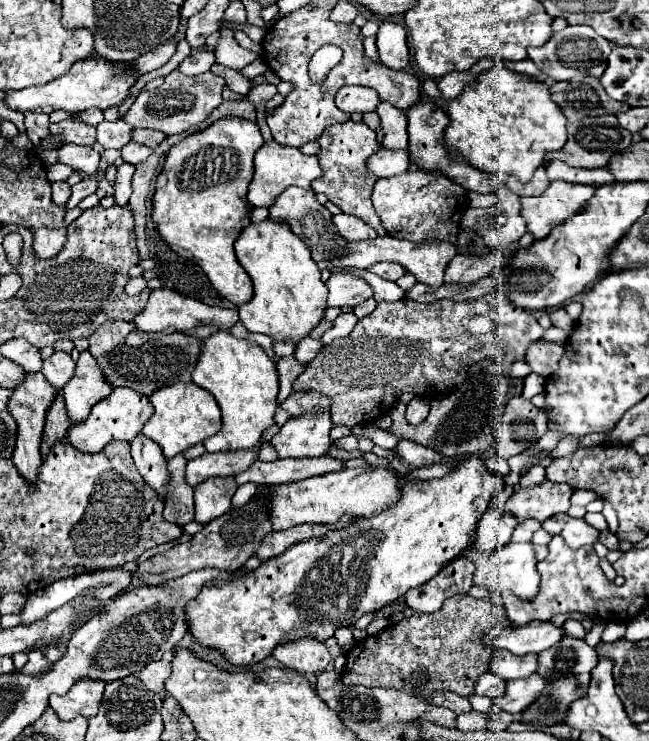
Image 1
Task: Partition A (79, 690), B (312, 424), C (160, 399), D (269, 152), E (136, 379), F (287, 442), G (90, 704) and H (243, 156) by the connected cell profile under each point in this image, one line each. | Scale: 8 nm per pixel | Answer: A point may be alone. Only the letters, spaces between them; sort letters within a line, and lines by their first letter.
A G
B F
C
D
E
H

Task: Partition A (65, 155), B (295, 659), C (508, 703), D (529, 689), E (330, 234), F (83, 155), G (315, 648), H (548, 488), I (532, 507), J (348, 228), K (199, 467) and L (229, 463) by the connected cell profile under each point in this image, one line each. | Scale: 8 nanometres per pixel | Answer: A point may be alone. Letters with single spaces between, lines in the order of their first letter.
A F
B G
C D
E
H I
J
K L

